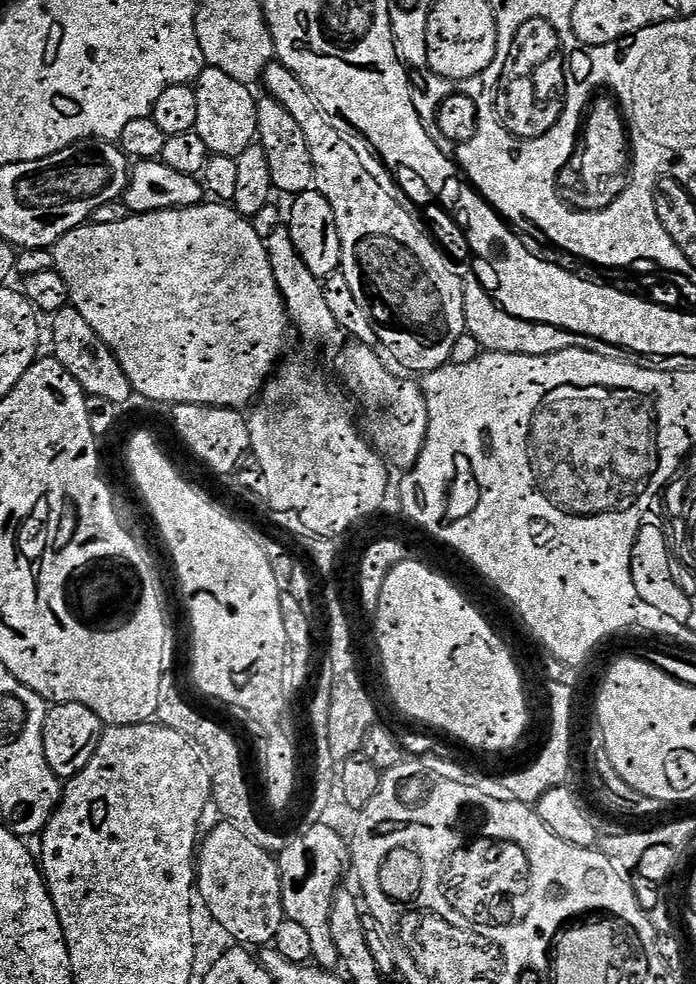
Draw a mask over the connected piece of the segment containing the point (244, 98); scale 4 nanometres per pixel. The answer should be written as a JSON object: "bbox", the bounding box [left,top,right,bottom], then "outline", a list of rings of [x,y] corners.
{"bbox":[195,67,258,158],"outline":[[[205,67],[196,84],[198,122],[195,132],[200,135],[202,142],[206,142],[209,153],[239,158],[246,149],[253,147],[258,136],[257,97],[252,96],[252,90],[247,85],[217,68]]]}

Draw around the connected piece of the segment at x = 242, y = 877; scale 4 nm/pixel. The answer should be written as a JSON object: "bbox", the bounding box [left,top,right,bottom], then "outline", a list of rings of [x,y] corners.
{"bbox":[196,822,286,946],"outline":[[[227,822],[220,825],[203,837],[198,848],[198,867],[196,869],[196,888],[198,896],[204,899],[210,915],[216,919],[216,924],[228,936],[233,936],[235,943],[240,946],[252,944],[271,945],[278,934],[278,926],[286,919],[284,903],[282,902],[282,878],[277,857],[258,846],[258,842],[250,842],[242,830]]]}

